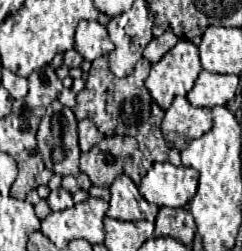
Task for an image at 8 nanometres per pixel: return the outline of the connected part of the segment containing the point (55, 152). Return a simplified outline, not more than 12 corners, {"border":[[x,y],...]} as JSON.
{"border":[[54,100],[36,138],[46,170],[80,174],[76,118]]}

